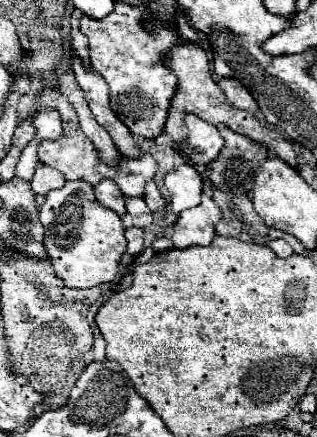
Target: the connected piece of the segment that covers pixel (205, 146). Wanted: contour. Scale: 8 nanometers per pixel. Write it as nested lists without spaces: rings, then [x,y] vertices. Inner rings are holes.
[[[195,114],[185,118],[189,128],[189,138],[185,144],[185,156],[191,164],[209,164],[217,158],[223,148],[223,138],[217,128]]]

